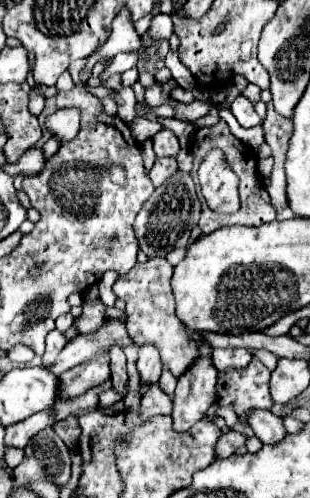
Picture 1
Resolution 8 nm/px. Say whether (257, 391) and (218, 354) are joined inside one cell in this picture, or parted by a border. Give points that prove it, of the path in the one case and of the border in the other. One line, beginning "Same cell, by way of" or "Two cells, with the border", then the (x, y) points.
Two cells, with the border (217, 371), (222, 371), (223, 369), (230, 368), (245, 368), (251, 362), (251, 359), (253, 357)

